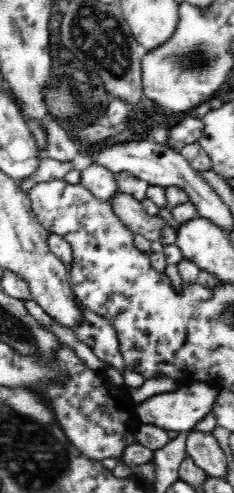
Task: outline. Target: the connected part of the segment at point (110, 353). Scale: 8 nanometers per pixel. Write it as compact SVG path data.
M81 303L80 308L84 318L78 326L71 328L76 338L90 346L106 366L114 366L123 374L126 368L120 345L118 345L116 329L106 318L90 312Z

